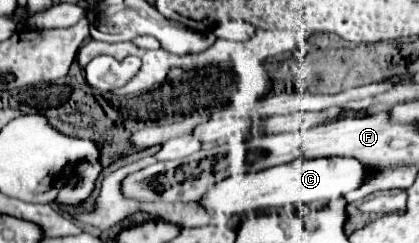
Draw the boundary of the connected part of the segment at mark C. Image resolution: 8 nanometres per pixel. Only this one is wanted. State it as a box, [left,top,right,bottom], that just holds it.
[201,157,373,215]

